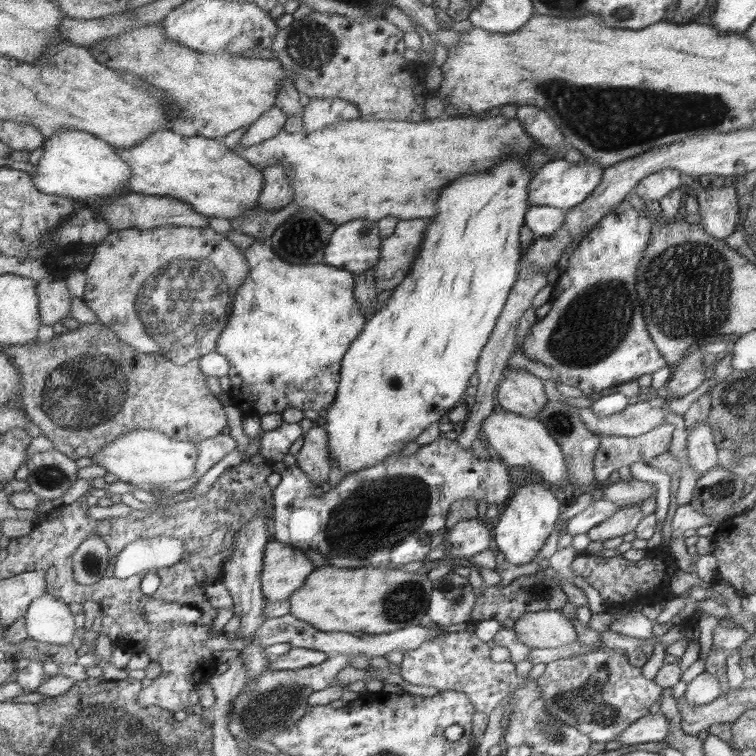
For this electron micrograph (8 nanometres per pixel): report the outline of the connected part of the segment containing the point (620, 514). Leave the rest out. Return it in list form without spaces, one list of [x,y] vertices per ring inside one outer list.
[[[656,496],[646,500],[621,506],[614,515],[598,526],[591,528],[587,535],[593,541],[607,541],[611,538],[623,537],[624,534],[632,532],[639,526],[639,522],[647,517],[648,514],[654,515],[656,510]]]

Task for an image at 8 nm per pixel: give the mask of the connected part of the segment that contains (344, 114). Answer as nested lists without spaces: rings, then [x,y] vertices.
[[[316,98],[302,109],[302,120],[308,131],[323,129],[342,119],[358,119],[359,107],[341,98]]]

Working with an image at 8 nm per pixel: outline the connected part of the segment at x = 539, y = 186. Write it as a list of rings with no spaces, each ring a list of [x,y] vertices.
[[[590,158],[580,160],[578,164],[571,164],[564,159],[550,160],[535,171],[529,186],[529,207],[555,206],[560,210],[570,210],[583,204],[587,198],[595,193],[596,188],[604,178],[603,166]]]

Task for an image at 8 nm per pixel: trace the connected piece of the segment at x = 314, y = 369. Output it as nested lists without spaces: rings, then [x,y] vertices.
[[[254,239],[252,245],[244,250],[244,255],[250,264],[250,272],[233,299],[232,313],[218,335],[215,350],[230,361],[229,404],[239,408],[245,416],[260,417],[281,413],[287,408],[318,412],[330,409],[340,382],[342,357],[366,324],[364,311],[354,296],[355,275],[324,262],[311,265],[288,263],[272,251],[268,240]]]

